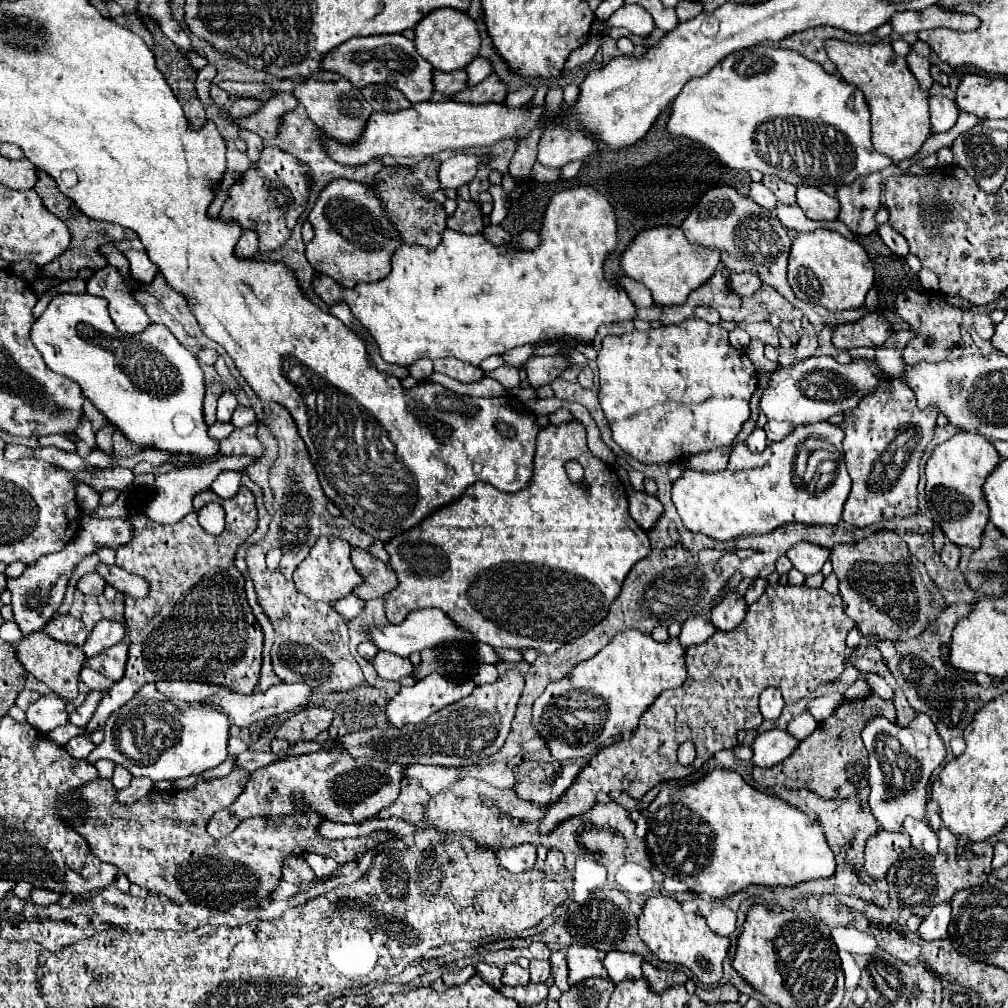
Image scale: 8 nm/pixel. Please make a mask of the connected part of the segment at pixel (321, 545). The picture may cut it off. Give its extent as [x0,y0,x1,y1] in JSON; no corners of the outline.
[293,537,361,603]

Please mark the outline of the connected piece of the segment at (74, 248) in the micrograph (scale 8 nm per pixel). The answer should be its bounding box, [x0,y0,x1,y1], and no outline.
[35,171,137,281]

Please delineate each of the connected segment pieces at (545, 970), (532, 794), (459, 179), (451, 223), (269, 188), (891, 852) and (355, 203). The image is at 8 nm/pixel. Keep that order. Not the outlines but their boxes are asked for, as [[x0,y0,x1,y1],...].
[[529,959,551,983],[513,761,555,805],[439,153,479,189],[447,196,483,233],[221,145,311,251],[865,831,909,879],[307,179,403,287]]

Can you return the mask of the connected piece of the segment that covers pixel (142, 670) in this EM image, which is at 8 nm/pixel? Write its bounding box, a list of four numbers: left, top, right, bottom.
[85,487,263,733]

